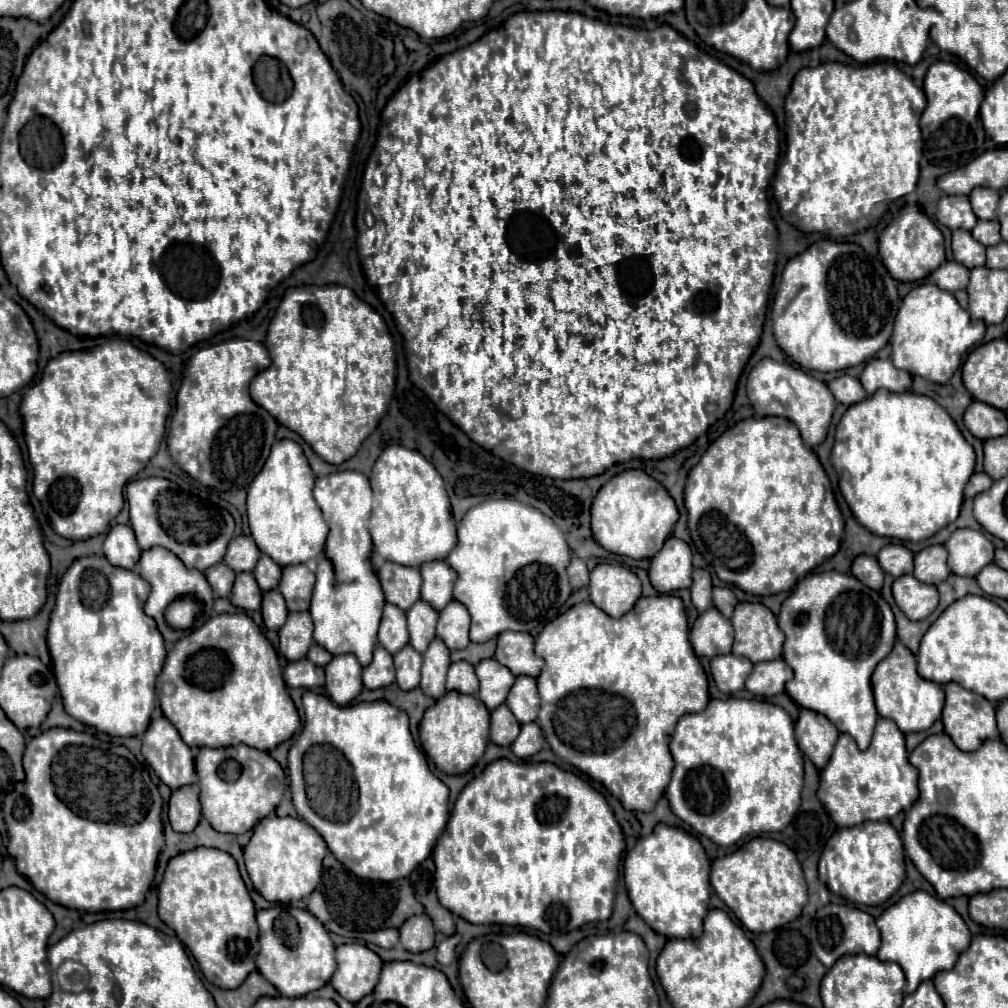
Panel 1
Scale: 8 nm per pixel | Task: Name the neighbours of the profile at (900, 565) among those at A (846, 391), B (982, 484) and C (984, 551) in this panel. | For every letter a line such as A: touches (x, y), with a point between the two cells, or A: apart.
A: apart
B: apart
C: apart

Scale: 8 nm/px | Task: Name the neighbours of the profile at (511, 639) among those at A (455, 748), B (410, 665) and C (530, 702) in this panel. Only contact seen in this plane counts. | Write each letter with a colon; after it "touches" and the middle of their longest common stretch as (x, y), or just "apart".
A: apart
B: apart
C: touches (526, 675)

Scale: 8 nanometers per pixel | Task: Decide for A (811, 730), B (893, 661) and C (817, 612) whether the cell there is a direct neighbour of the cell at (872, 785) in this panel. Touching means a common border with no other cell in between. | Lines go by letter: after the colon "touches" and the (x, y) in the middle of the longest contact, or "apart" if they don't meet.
A: touches (831, 753)
B: touches (893, 724)
C: touches (856, 742)

